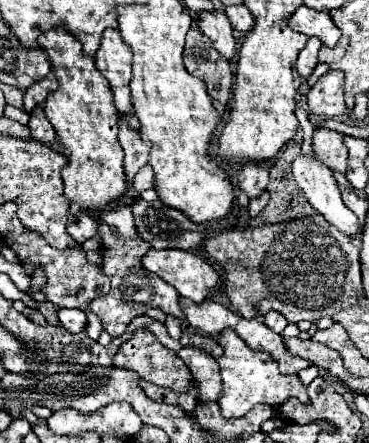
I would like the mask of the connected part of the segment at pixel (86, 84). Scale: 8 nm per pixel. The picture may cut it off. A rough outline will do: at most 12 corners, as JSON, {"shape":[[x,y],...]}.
{"shape":[[68,30],[38,42],[60,82],[46,98],[82,212],[128,188],[118,110]]}

